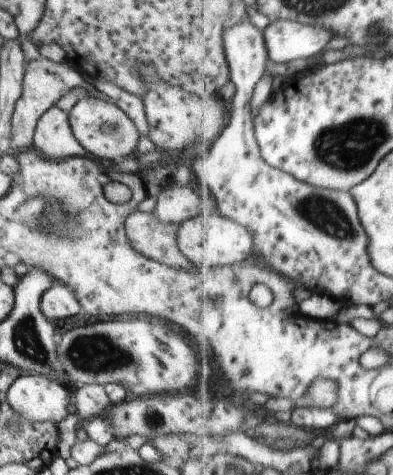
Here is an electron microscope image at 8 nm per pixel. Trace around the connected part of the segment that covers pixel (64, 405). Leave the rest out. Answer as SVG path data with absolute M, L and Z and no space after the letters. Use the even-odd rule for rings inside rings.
M17 372L17 379L7 390L8 406L30 422L58 424L68 416L68 385L50 376Z

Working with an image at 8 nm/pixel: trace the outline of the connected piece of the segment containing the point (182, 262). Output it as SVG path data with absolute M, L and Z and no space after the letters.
M140 210L129 214L125 222L128 239L140 254L172 268L190 270L195 266L178 248L178 228L178 224L160 222L154 212Z

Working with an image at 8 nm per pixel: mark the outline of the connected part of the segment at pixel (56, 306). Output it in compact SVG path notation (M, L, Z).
M55 281L40 298L40 310L48 320L64 320L76 316L81 306L68 286Z

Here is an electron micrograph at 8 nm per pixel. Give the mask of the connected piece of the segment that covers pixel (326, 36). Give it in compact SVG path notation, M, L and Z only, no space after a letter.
M297 20L273 21L264 31L270 60L276 64L288 64L324 53L336 38L334 30L308 26Z

